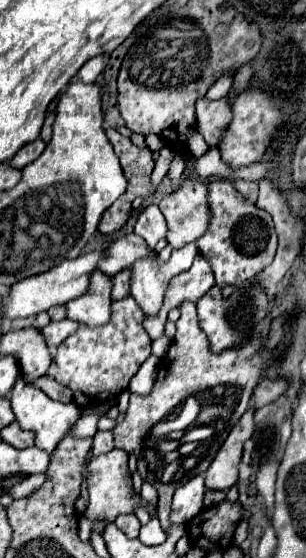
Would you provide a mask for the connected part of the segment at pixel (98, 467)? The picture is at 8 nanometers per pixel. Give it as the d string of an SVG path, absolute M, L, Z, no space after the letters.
M112 449L110 453L92 457L86 465L86 485L88 485L88 511L82 515L78 525L78 535L82 541L88 539L94 523L114 521L116 515L120 513L132 513L136 505L144 505L150 511L150 507L140 497L134 497L132 477L128 473L128 453L122 449Z

